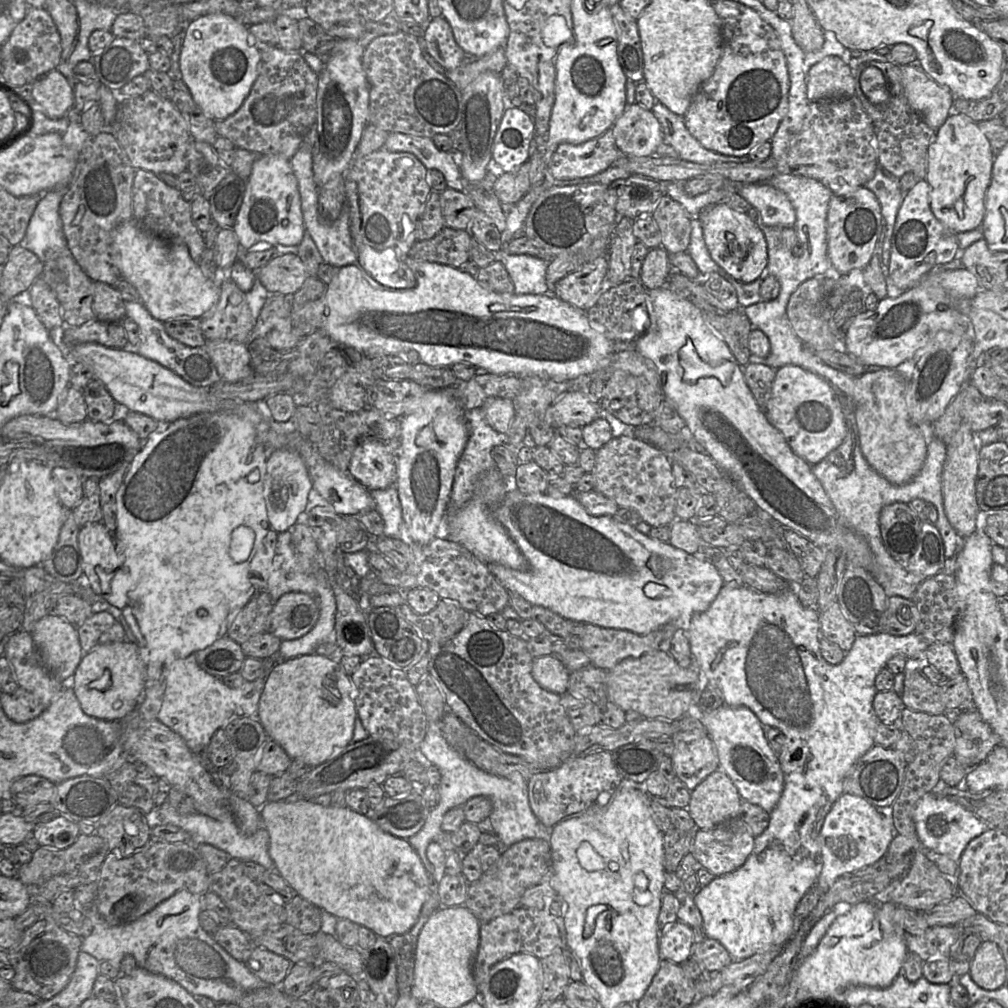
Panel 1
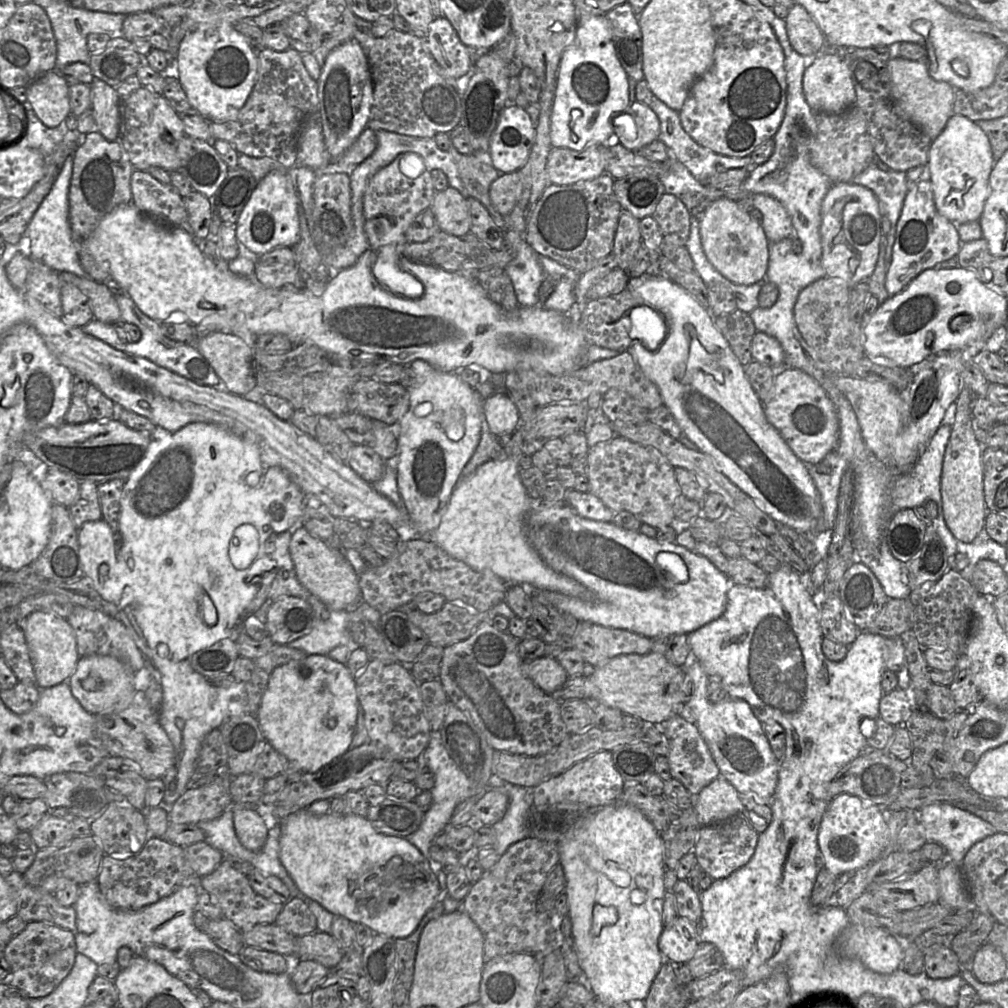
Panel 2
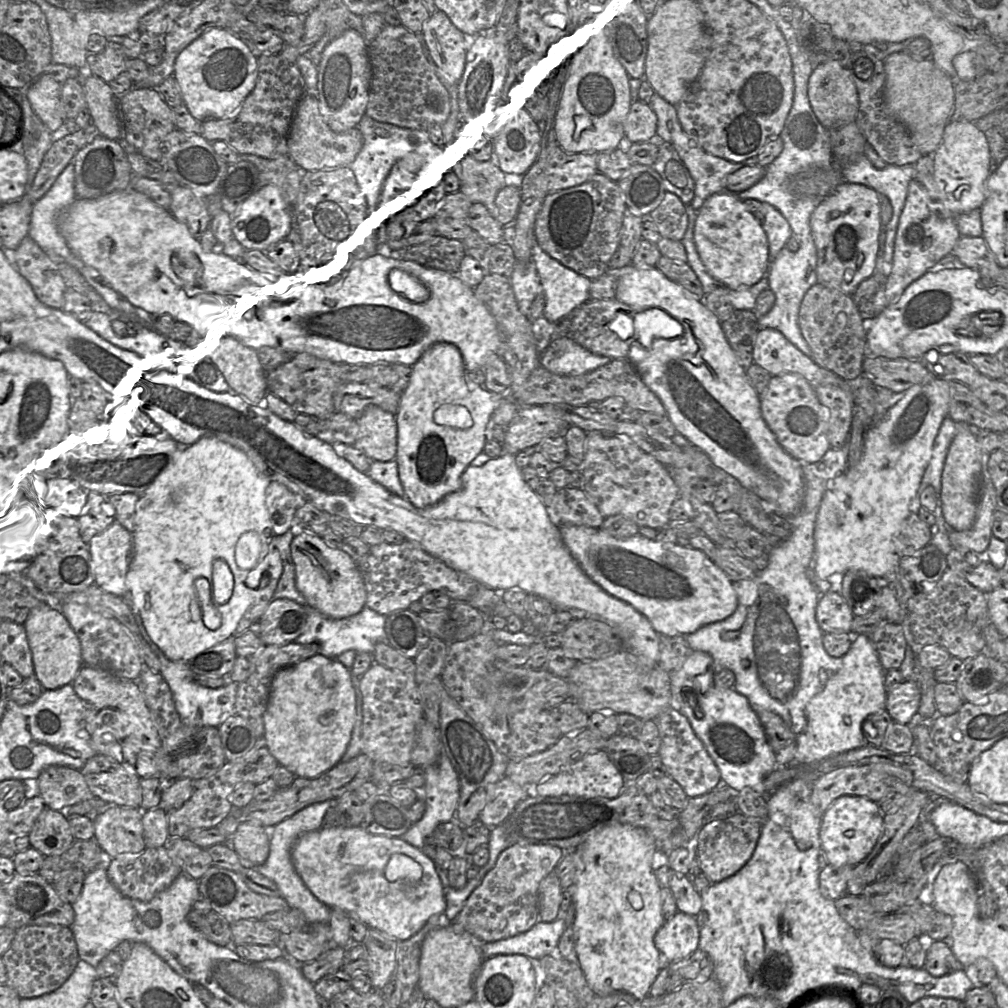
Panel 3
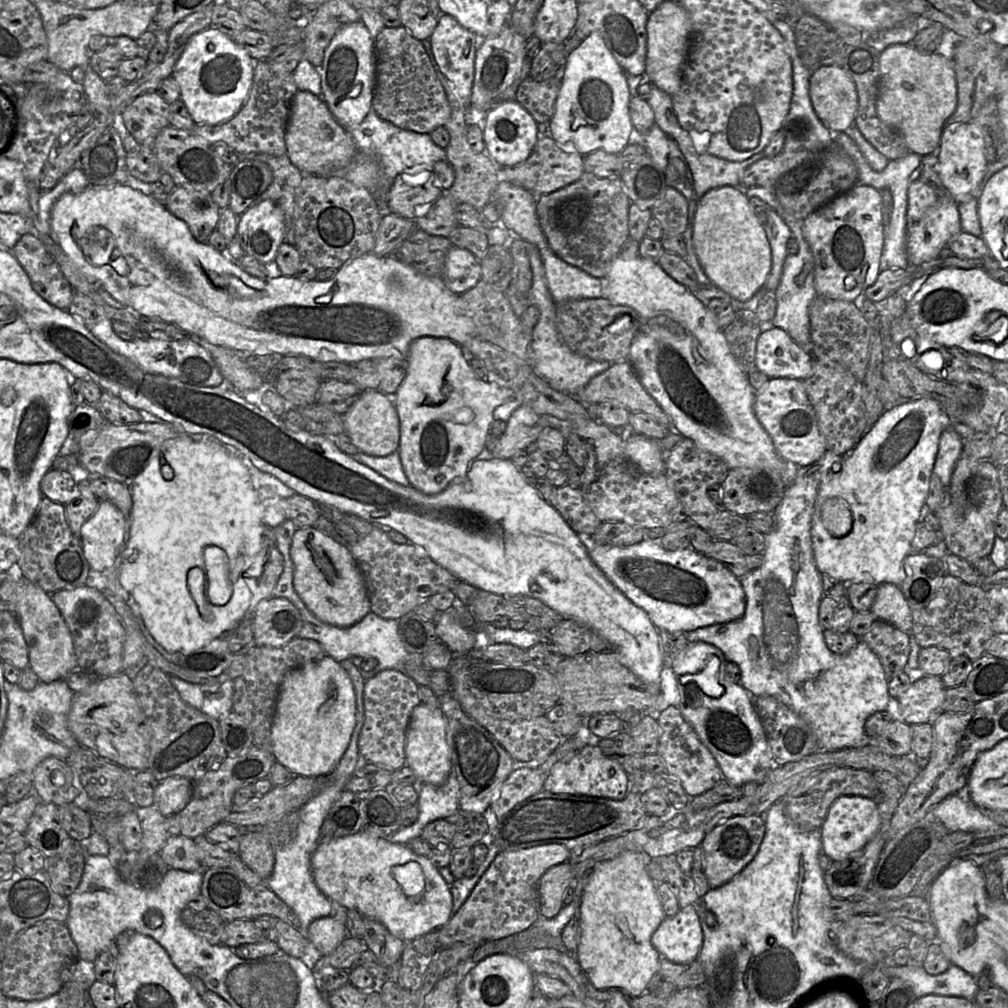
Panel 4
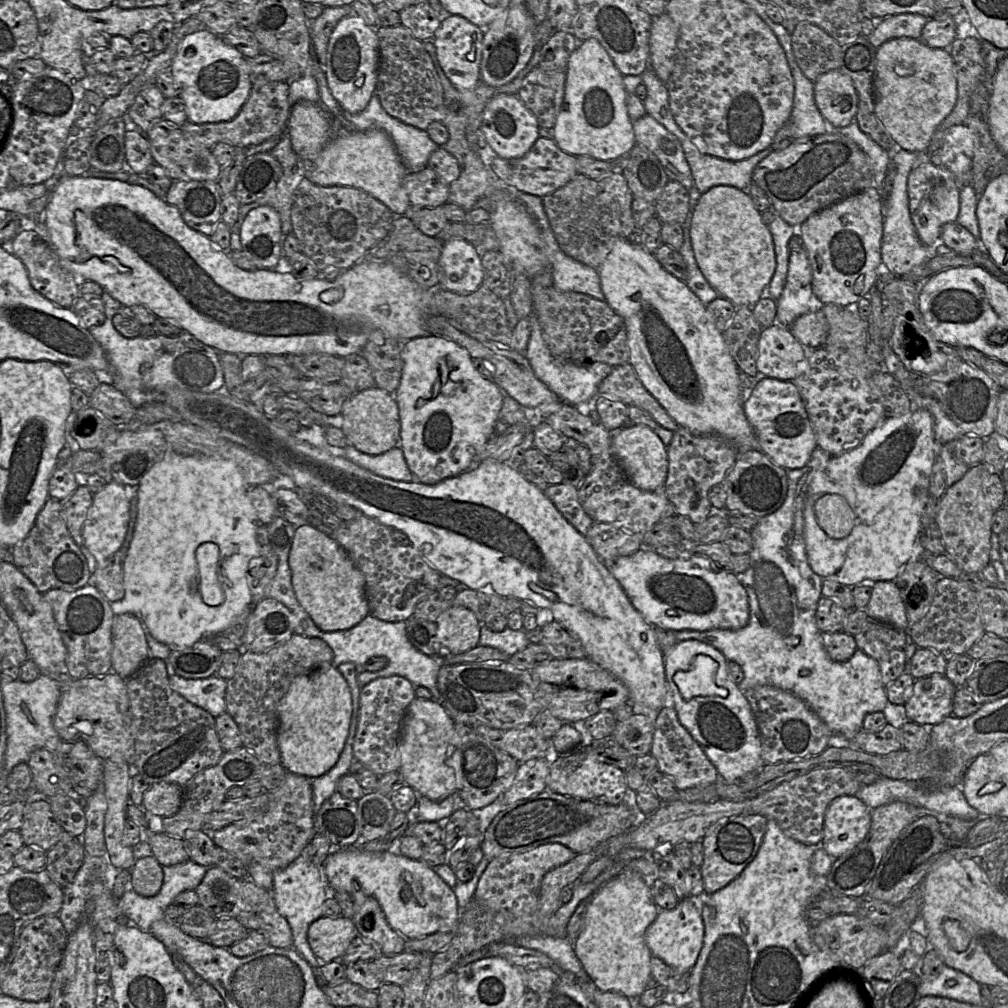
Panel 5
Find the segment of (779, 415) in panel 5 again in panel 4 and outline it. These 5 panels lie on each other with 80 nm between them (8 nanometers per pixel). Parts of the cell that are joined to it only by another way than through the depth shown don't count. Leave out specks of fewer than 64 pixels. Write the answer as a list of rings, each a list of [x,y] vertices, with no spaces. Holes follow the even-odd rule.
[[[769,379],[760,392],[755,392],[754,412],[770,436],[778,455],[791,466],[804,467],[813,464],[827,450],[802,380]]]

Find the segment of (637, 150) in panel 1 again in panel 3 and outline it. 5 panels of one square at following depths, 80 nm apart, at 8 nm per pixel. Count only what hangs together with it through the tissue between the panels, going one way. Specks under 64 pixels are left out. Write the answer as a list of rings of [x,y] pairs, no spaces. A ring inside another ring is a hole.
[[[634,101],[624,120],[623,129],[624,137],[629,142],[648,142],[656,135],[657,116],[649,104]]]

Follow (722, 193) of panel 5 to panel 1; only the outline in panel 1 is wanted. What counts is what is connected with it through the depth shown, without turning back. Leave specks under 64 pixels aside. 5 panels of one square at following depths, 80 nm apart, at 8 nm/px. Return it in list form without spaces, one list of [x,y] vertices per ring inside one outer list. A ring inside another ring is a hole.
[[[725,203],[704,209],[693,217],[700,219],[705,244],[712,259],[737,281],[751,283],[758,279],[768,264],[767,243],[762,229],[747,214]]]

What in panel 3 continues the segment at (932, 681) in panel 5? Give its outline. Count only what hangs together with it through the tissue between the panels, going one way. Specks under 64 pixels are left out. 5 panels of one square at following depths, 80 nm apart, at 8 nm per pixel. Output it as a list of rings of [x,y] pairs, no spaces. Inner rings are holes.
[[[904,681],[887,693],[885,710],[893,721],[909,724],[919,716],[920,699],[921,692],[917,683]]]

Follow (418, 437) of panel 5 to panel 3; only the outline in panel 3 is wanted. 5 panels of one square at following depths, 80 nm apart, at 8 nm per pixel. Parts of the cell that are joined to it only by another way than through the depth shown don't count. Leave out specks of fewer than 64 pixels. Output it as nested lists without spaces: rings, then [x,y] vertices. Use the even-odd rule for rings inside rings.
[[[438,342],[430,346],[411,366],[411,376],[400,394],[397,412],[397,451],[395,460],[405,498],[416,508],[435,505],[446,495],[461,488],[461,476],[471,461],[480,454],[490,434],[490,419],[505,399],[505,394],[487,390],[472,383],[466,374],[459,349],[450,343]]]

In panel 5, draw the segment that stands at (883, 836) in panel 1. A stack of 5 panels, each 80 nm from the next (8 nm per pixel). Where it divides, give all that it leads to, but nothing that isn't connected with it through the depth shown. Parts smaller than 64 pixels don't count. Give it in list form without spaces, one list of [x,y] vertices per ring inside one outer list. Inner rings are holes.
[[[856,796],[835,798],[825,812],[820,846],[832,858],[841,857],[866,837],[871,826],[871,812],[872,809]]]

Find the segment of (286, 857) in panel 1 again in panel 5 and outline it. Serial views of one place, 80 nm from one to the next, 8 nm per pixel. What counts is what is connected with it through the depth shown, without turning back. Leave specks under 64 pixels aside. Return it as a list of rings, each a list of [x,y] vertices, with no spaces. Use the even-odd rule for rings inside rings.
[[[344,847],[332,851],[327,856],[323,868],[331,889],[349,894],[362,891],[368,896],[375,897],[390,926],[405,939],[422,938],[436,932],[453,932],[455,934],[460,919],[460,908],[454,890],[434,871],[433,867],[428,866],[422,860],[407,858],[395,849],[384,852],[368,852],[356,847]],[[407,872],[420,879],[423,887],[421,894],[423,902],[413,894],[411,888],[407,885],[405,881]]]

